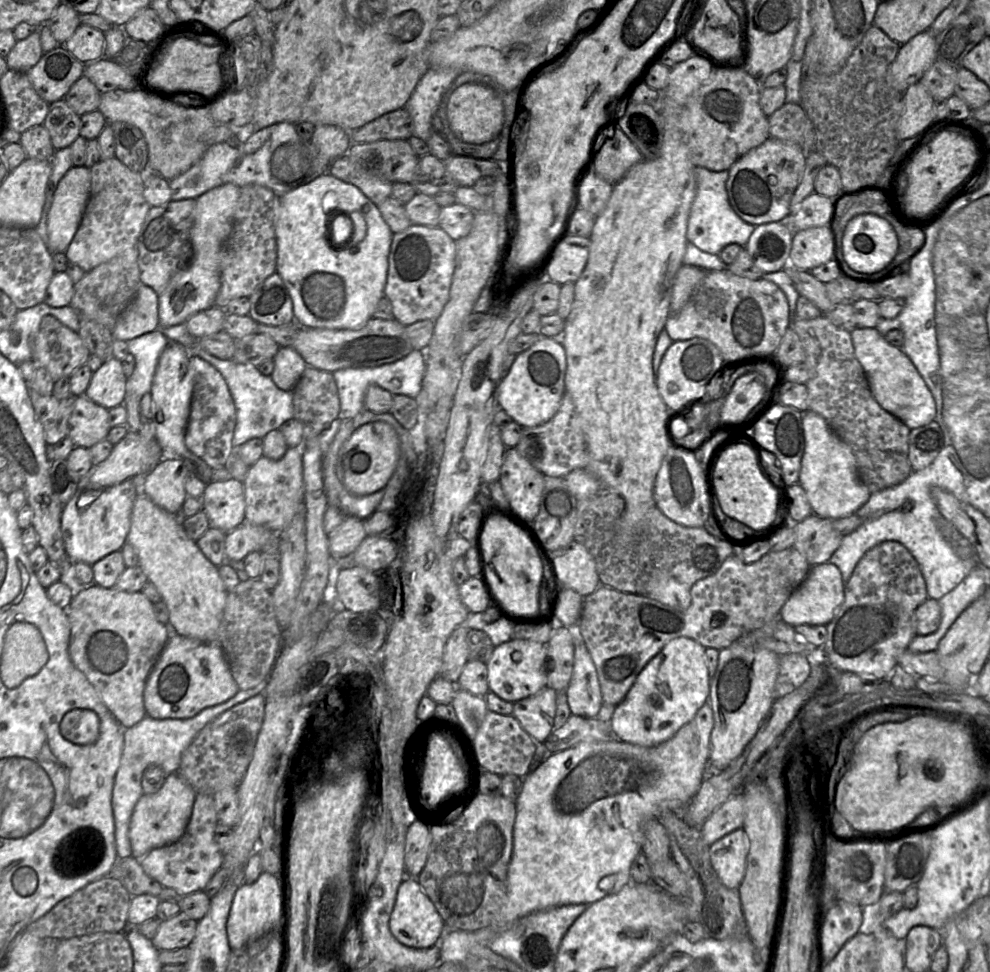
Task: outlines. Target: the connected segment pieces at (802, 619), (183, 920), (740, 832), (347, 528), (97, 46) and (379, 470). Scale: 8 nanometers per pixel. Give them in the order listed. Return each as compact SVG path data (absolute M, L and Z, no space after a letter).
M831 562L812 566L805 580L782 606L779 612L780 618L792 626L827 625L844 602L844 587L840 570Z
M180 911L168 920L160 922L156 935L151 941L159 951L188 947L195 936L196 926L196 920Z
M742 828L733 830L710 845L711 864L726 887L739 887L745 875L748 851L749 839Z
M347 516L336 529L328 534L331 556L333 558L351 557L366 537L363 520L355 516Z
M80 24L64 47L80 62L89 64L105 55L105 33Z
M366 423L357 428L340 449L336 475L352 494L368 495L377 492L386 486L396 469L399 447L398 434L389 423Z

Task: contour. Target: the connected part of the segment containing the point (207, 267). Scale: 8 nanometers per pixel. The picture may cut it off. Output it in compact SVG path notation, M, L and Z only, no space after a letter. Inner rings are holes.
M227 183L208 190L196 198L194 222L191 229L193 256L190 264L169 281L158 300L159 328L184 324L196 313L214 306L221 286L221 250L232 230L233 214L240 187Z

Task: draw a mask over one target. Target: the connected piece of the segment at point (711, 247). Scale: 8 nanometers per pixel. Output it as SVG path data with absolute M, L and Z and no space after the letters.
M696 167L695 176L697 191L688 219L688 241L704 252L716 255L729 244L739 244L744 247L755 226L740 218L729 202L726 190L729 172Z

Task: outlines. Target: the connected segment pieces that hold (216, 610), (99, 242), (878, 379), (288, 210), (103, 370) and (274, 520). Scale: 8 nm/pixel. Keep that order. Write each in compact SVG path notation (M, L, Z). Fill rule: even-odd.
M139 490L134 501L127 543L136 550L139 566L161 595L169 610L169 622L181 636L218 642L228 589L212 564L180 524L175 513L155 504Z
M117 158L100 160L92 167L90 196L81 223L64 253L67 259L89 272L130 248L138 248L143 222L150 209L144 198L144 174L131 171Z
M855 328L851 338L856 359L864 370L873 398L881 408L910 430L934 421L934 398L911 360L900 349L890 345L876 328Z
M326 172L308 184L280 195L275 234L276 272L290 292L294 322L306 328L359 329L373 317L379 300L385 296L393 232L383 219L379 208L358 187ZM333 211L340 211L341 214L356 211L362 214L367 232L358 245L350 246L347 245L348 242L332 240L332 224L336 216L340 215L333 214Z
M112 358L93 372L84 395L107 409L123 405L127 380L122 361Z
M289 447L284 456L278 460L262 456L250 466L243 485L245 521L266 526L273 532L280 533L288 526L295 513L304 507L301 448Z

